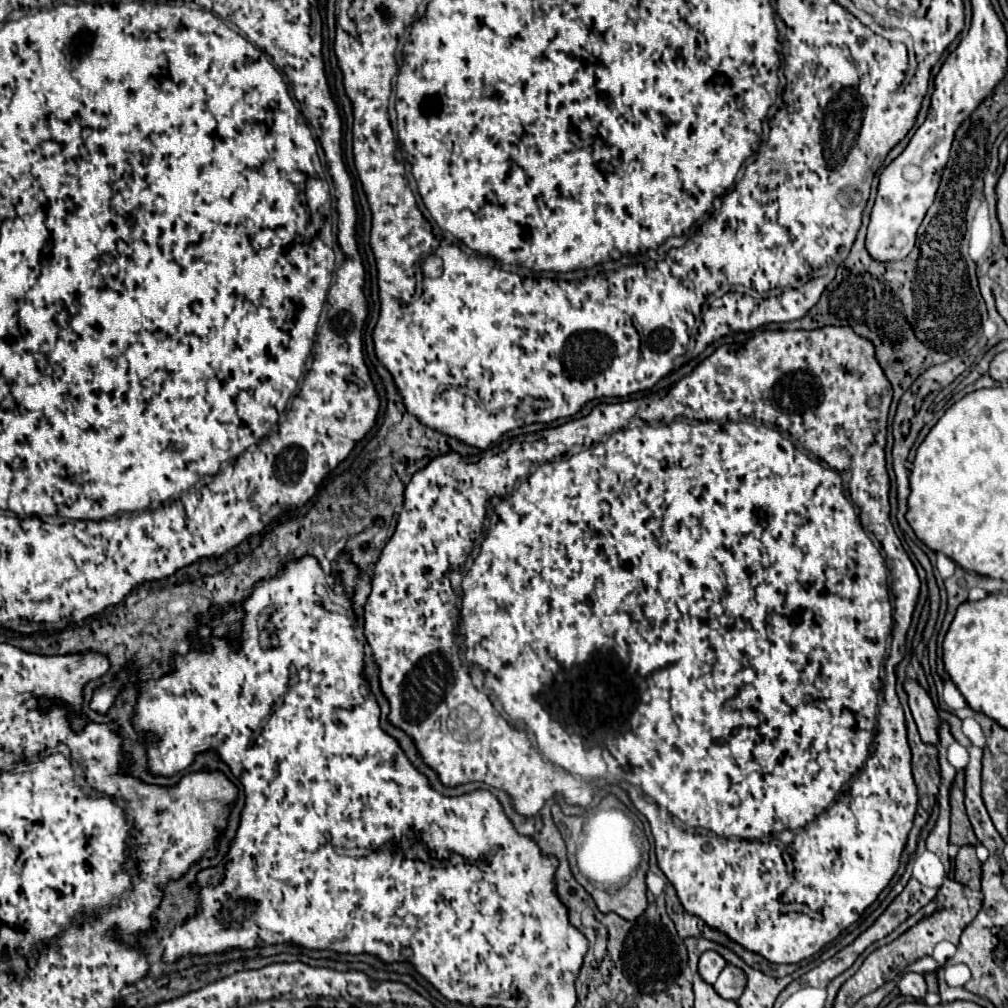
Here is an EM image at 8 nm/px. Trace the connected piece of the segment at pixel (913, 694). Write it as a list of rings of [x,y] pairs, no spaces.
[[[907,680],[905,682],[905,690],[909,694],[909,706],[911,706],[915,724],[919,728],[921,740],[925,744],[939,746],[939,726],[941,726],[941,720],[939,720],[937,708],[933,706],[933,700],[929,698],[929,694],[917,682]]]

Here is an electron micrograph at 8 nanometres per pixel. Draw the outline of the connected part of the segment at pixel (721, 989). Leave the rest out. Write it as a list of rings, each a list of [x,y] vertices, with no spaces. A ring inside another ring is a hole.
[[[727,964],[723,968],[723,972],[719,974],[717,982],[713,984],[713,988],[725,1000],[739,1000],[739,996],[745,990],[745,984],[747,984],[747,978],[745,978],[743,970],[739,970],[737,966]]]

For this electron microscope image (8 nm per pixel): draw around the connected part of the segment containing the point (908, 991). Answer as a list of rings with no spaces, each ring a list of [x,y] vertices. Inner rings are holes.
[[[907,972],[907,974],[899,980],[897,986],[899,986],[901,994],[907,996],[907,998],[917,998],[917,1000],[921,1000],[921,998],[925,998],[925,994],[927,994],[925,978],[923,978],[923,974],[917,974],[917,972]]]

